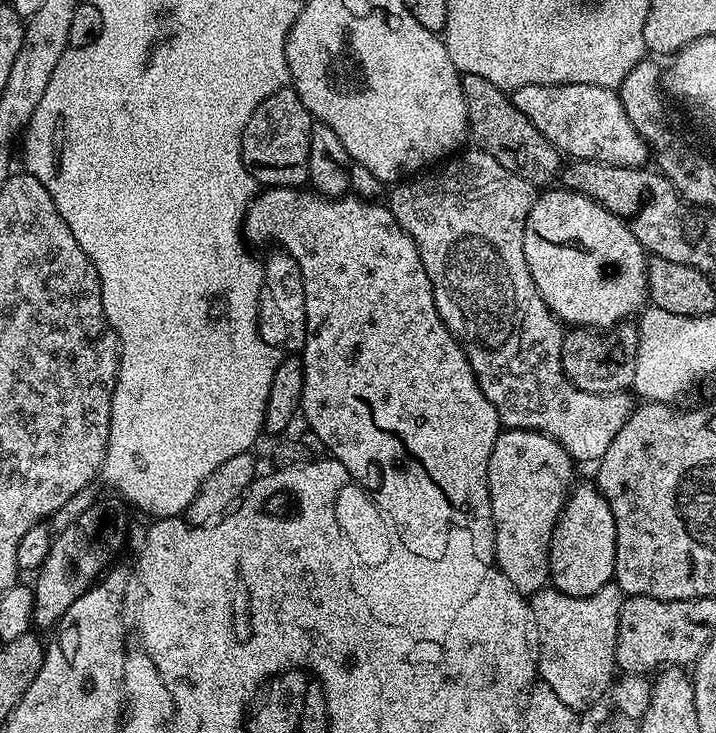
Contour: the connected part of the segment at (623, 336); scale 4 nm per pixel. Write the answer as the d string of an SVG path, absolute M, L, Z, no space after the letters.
M632 322L618 324L614 330L605 332L578 327L565 331L562 342L562 370L566 378L575 388L586 390L590 394L628 392L634 382L639 333L639 327Z

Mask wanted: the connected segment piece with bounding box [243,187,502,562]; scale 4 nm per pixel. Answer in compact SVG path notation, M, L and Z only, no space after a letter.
M265 187L248 206L244 219L245 241L252 244L272 244L293 256L305 280L306 302L306 338L302 349L304 361L304 389L300 399L302 416L308 419L312 432L329 448L331 459L342 462L346 466L349 477L367 491L377 507L389 522L398 526L399 537L403 548L412 554L434 554L430 552L430 536L434 540L434 530L438 520L444 516L461 514L455 526L468 528L476 543L478 558L489 562L496 559L496 531L492 521L490 506L490 490L488 489L488 473L471 472L468 468L456 468L452 460L480 460L487 466L490 462L490 450L494 450L494 442L500 437L502 425L498 418L498 410L482 394L478 382L472 373L470 362L462 350L462 346L452 337L450 330L442 322L438 310L434 306L434 290L430 286L430 278L426 274L426 266L422 266L422 258L418 254L418 246L402 226L394 218L387 203L374 200L361 200L360 197L345 194L338 197L322 196L315 190L299 188Z

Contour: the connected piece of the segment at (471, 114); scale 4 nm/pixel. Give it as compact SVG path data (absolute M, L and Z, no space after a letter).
M478 74L461 75L460 85L466 98L470 140L479 151L490 154L498 166L506 166L510 174L518 174L518 178L534 186L551 185L555 181L552 179L561 175L562 154L541 134L538 126L526 118L526 114L514 107L509 93L494 86L494 82L486 82L486 78L478 78Z

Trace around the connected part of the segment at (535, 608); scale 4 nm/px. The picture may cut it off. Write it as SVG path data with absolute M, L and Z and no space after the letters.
M614 582L589 596L562 594L551 586L531 593L530 616L538 637L538 676L566 706L587 710L609 695L618 672L618 618L625 599Z

